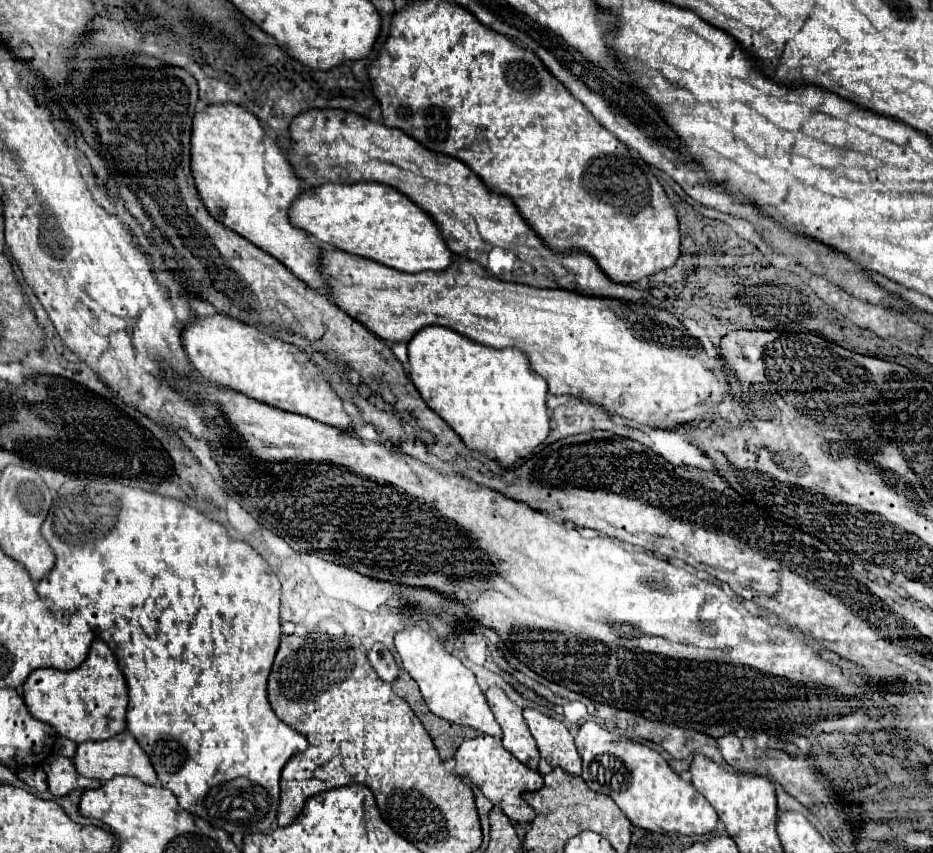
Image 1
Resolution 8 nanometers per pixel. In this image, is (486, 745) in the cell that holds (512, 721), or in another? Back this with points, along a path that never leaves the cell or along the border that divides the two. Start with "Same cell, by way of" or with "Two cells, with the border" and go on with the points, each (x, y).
Two cells, with the border (501, 739), (502, 746), (510, 754), (513, 754), (528, 768), (538, 771)

